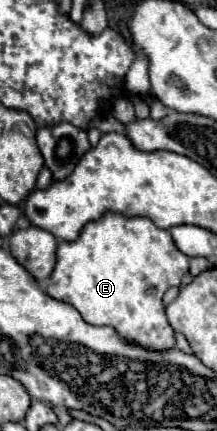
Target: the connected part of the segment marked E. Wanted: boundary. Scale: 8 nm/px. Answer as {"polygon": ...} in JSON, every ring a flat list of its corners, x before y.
{"polygon":[[107,212,99,220,87,222,77,240,59,242,57,266,49,278,47,294,59,302,71,304,91,326,113,326,125,340,143,344,145,348,167,350,175,346,175,338,161,298,165,290,177,286,187,272,189,258,179,252,169,230,157,228,145,216,123,216]]}

